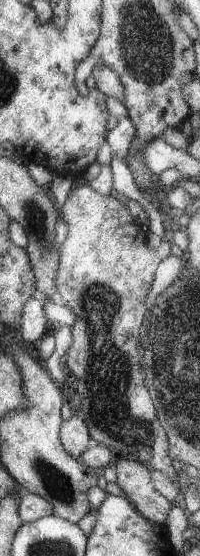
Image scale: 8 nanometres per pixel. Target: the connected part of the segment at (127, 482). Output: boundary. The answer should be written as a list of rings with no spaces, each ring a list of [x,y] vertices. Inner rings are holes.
[[[120,456],[115,457],[112,467],[116,471],[116,484],[134,503],[138,513],[146,519],[161,523],[172,505],[152,487],[150,470],[138,461]]]

